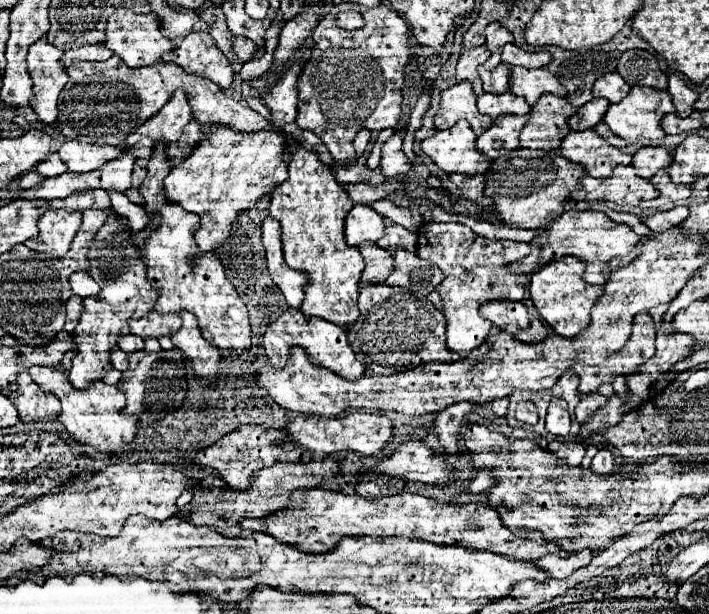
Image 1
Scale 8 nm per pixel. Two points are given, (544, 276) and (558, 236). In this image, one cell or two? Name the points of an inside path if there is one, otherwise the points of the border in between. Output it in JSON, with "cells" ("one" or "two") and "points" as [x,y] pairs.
{"cells":"two","points":[[528,276],[554,258],[573,256],[580,259],[582,264],[585,264],[583,279],[587,283],[604,286]]}

